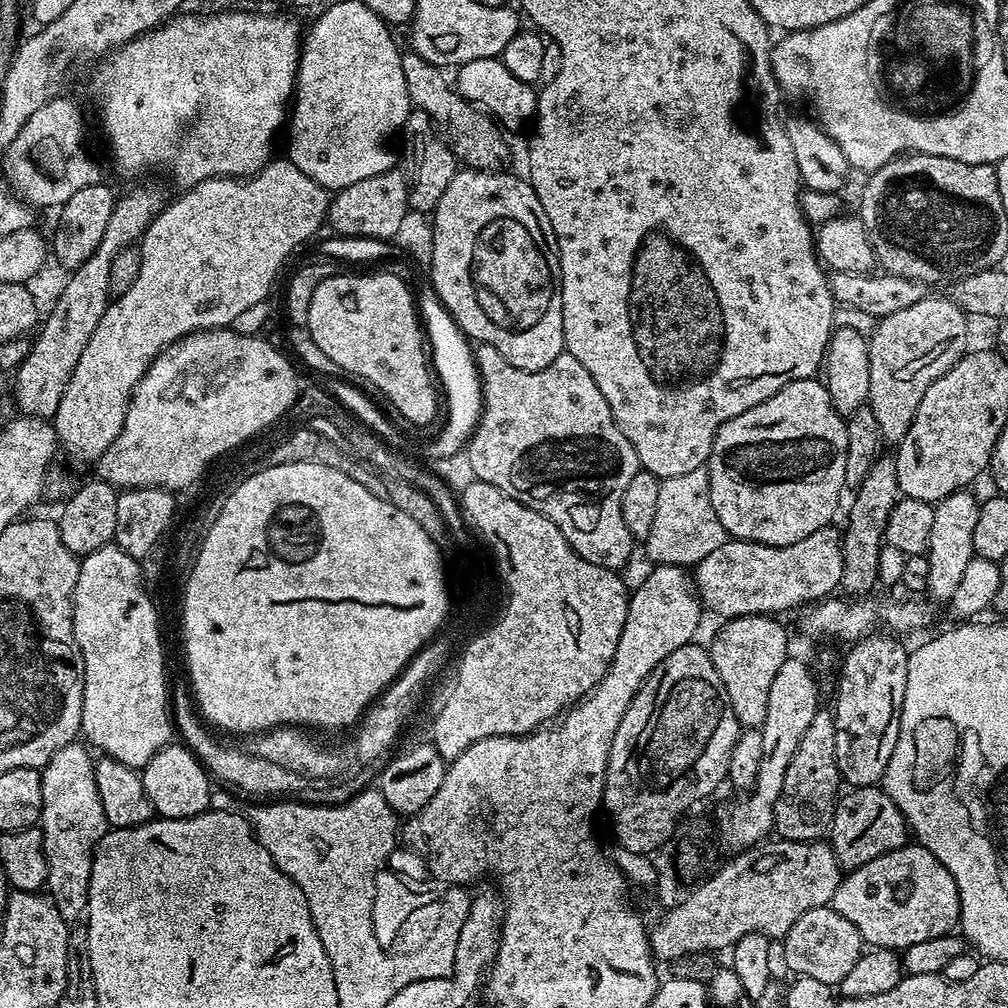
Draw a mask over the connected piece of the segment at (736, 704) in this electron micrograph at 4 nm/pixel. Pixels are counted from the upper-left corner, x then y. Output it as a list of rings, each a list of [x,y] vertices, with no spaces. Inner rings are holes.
[[[772,614],[758,616],[733,616],[725,619],[720,633],[710,643],[710,655],[722,686],[730,698],[730,706],[738,718],[741,729],[763,729],[766,710],[770,706],[770,685],[782,662],[789,659],[788,632]]]

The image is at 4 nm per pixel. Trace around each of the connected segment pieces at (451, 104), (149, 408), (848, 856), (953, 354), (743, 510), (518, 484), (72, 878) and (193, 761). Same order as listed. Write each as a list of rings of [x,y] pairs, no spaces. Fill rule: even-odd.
[[[406,50],[401,53],[402,74],[405,75],[407,94],[413,107],[423,110],[428,117],[433,119],[437,129],[444,135],[448,147],[455,154],[457,161],[473,171],[503,171],[510,158],[510,148],[504,138],[505,131],[495,117],[490,116],[485,110],[470,103],[457,94],[451,81],[444,76],[445,71],[430,62],[426,62],[421,55],[414,51]]]
[[[231,327],[209,328],[207,332],[191,332],[181,340],[175,340],[169,348],[163,348],[132,391],[132,401],[128,404],[118,438],[114,438],[106,454],[99,458],[99,479],[118,490],[180,490],[201,473],[208,456],[216,456],[220,448],[228,448],[236,444],[236,440],[259,437],[263,428],[287,417],[302,391],[302,383],[292,369],[293,361],[287,355],[284,357],[270,341],[260,339],[264,338],[244,336],[232,331]]]
[[[883,787],[848,788],[836,801],[836,808],[832,811],[832,826],[826,833],[826,840],[832,845],[841,869],[849,873],[909,843],[910,829],[902,810],[898,810],[894,798],[890,798]]]
[[[927,296],[913,306],[881,317],[873,327],[868,338],[868,406],[874,410],[880,437],[887,445],[899,445],[910,428],[910,422],[913,421],[926,390],[967,352],[966,315],[962,308],[946,296]]]
[[[819,379],[795,380],[778,394],[766,398],[766,402],[758,402],[758,406],[750,406],[746,414],[738,414],[738,418],[730,418],[718,430],[714,438],[714,446],[708,455],[707,469],[710,478],[710,502],[714,502],[714,514],[718,514],[718,522],[722,522],[725,533],[738,540],[753,540],[755,544],[769,544],[770,546],[790,546],[794,542],[802,542],[802,538],[810,538],[814,530],[822,530],[833,523],[836,511],[840,508],[840,495],[846,492],[844,479],[846,478],[846,420],[834,410],[834,402],[830,402],[827,383]]]
[[[480,344],[474,353],[480,383],[483,385],[483,411],[480,413],[479,424],[467,441],[466,451],[474,468],[476,479],[486,482],[490,486],[498,486],[498,490],[502,490],[505,496],[514,498],[525,504],[530,510],[550,518],[550,522],[554,522],[554,526],[558,526],[558,530],[562,530],[566,542],[570,542],[572,549],[582,558],[586,558],[586,562],[594,562],[594,566],[613,570],[623,569],[623,564],[632,556],[634,541],[630,530],[626,530],[626,522],[622,520],[622,494],[626,494],[626,485],[630,482],[630,478],[634,478],[636,472],[641,471],[641,467],[638,462],[638,454],[634,454],[634,446],[628,441],[626,434],[622,434],[622,430],[618,430],[618,426],[610,414],[610,406],[606,406],[606,398],[602,398],[602,390],[598,390],[594,378],[590,378],[590,373],[586,371],[586,366],[582,366],[582,362],[578,362],[578,358],[574,358],[569,352],[563,351],[558,358],[554,358],[554,362],[550,362],[550,366],[537,372],[527,372],[506,362],[506,358],[502,358],[502,354],[498,354],[498,350],[494,350],[492,344]]]
[[[73,742],[62,746],[40,773],[42,808],[38,827],[42,830],[48,867],[46,892],[70,926],[88,911],[92,855],[97,842],[110,830],[106,814],[102,814],[98,782],[94,782],[95,769],[93,753],[83,743]]]
[[[169,742],[165,748],[158,750],[158,754],[154,754],[154,758],[150,758],[150,762],[140,772],[140,777],[146,786],[146,798],[150,798],[152,811],[157,817],[177,820],[178,818],[190,818],[209,811],[214,791],[213,785],[208,785],[210,777],[204,765],[197,760],[192,749],[183,743]]]

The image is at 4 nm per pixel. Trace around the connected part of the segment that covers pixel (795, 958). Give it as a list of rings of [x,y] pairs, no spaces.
[[[831,906],[806,910],[806,914],[802,914],[802,918],[794,922],[794,926],[790,926],[790,930],[782,938],[782,944],[784,944],[784,964],[792,974],[815,978],[818,982],[826,982],[833,986],[840,985],[862,953],[862,941],[854,922],[846,922],[846,918],[842,918],[842,914],[838,914]]]

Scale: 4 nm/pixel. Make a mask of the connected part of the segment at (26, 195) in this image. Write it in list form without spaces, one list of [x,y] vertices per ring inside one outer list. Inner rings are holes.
[[[61,94],[46,102],[46,106],[41,106],[32,117],[26,118],[14,142],[10,142],[10,146],[2,153],[3,179],[19,199],[36,210],[59,209],[70,198],[74,198],[78,190],[86,190],[86,186],[94,186],[102,180],[99,162],[88,153],[88,148],[84,145],[84,112],[74,101],[67,100],[66,96]]]

